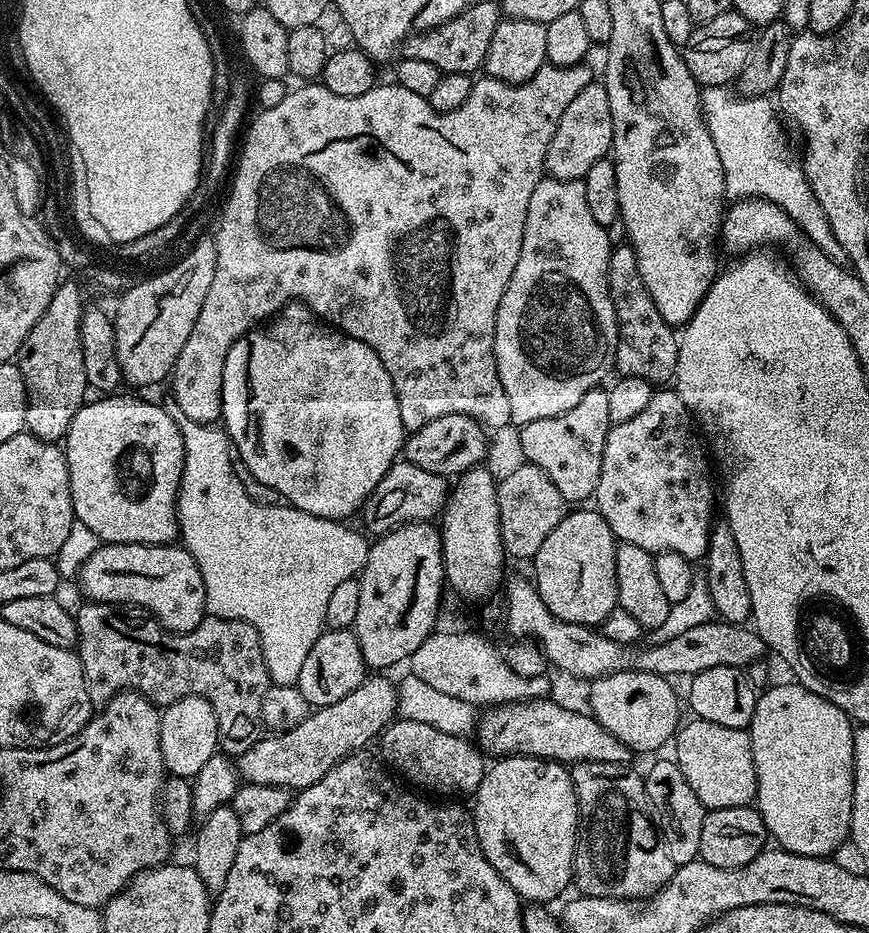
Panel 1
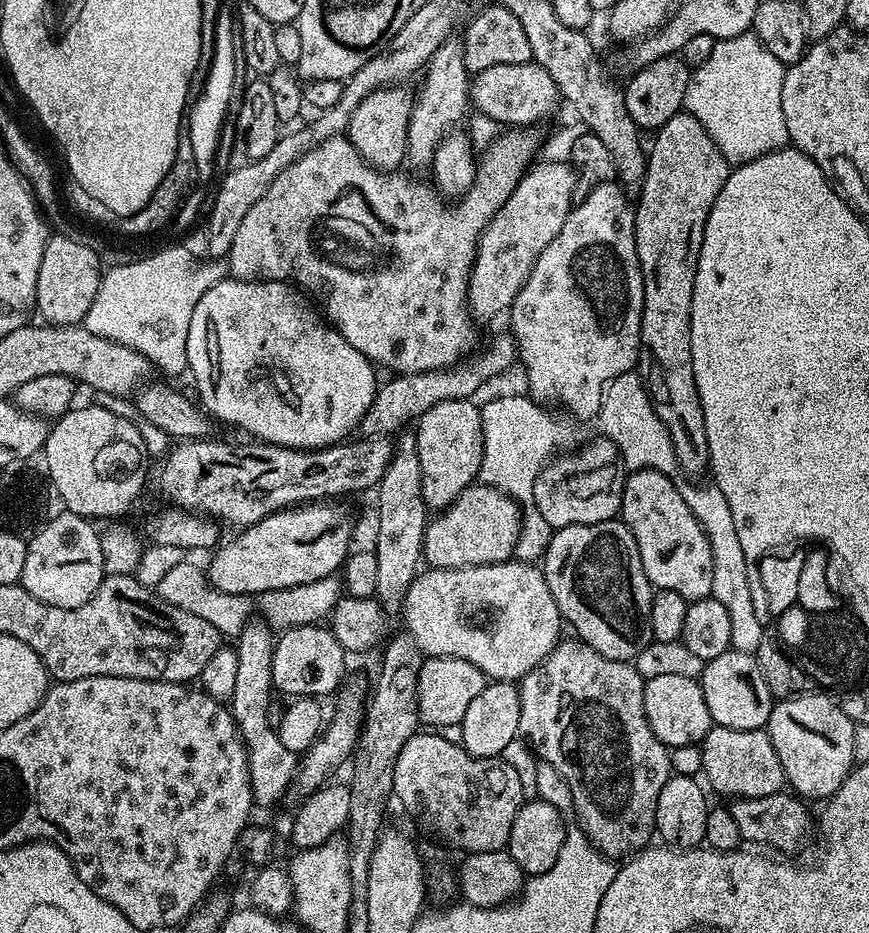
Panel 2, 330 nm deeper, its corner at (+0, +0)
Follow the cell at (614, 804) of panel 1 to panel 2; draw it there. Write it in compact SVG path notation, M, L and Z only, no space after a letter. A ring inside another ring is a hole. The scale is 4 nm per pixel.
M579 638L561 639L541 664L519 681L520 731L525 744L543 763L554 766L570 786L579 827L609 858L628 858L649 847L656 832L658 794L673 775L670 749L650 730L644 709L645 677L635 663L598 654Z

